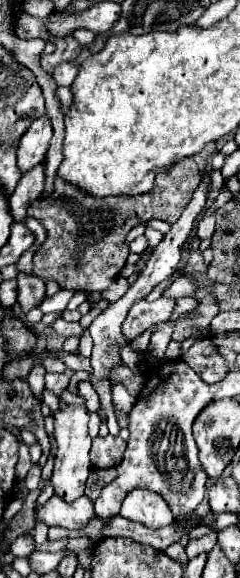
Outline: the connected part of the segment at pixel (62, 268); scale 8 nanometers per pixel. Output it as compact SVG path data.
M192 157L178 161L170 171L158 173L154 191L134 199L86 199L86 195L78 195L74 187L58 179L58 183L54 183L54 195L50 195L46 203L34 201L28 211L28 215L36 217L48 231L44 245L34 255L34 275L44 281L54 279L62 289L86 293L106 291L122 271L130 253L126 245L128 231L150 219L176 223L194 187L198 187L198 179L200 169Z

